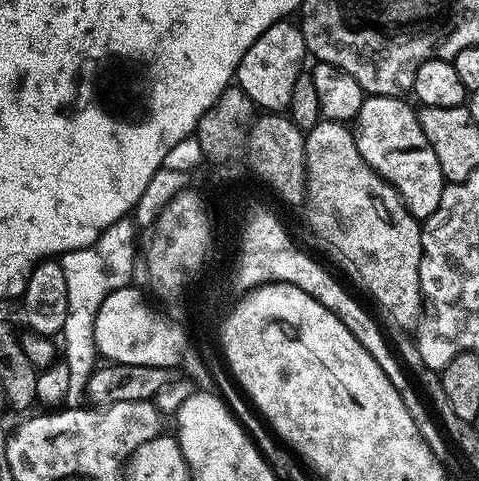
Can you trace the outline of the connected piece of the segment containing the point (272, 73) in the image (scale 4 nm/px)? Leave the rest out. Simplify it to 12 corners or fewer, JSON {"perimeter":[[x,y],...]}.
{"perimeter":[[279,20],[245,50],[237,87],[256,109],[286,113],[308,56]]}

